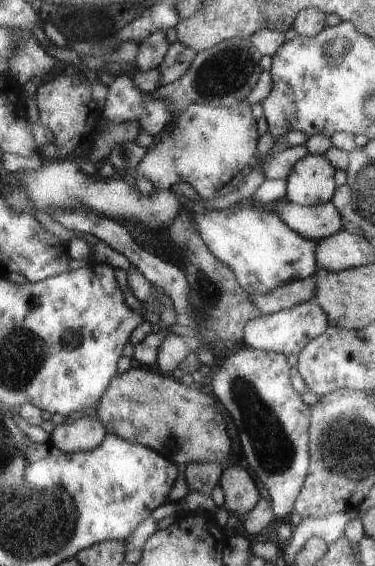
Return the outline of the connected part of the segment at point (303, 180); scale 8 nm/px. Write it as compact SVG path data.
M307 153L298 160L285 178L285 200L315 206L330 200L335 190L333 173L336 170L323 155Z

